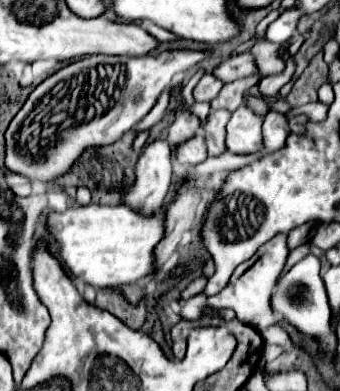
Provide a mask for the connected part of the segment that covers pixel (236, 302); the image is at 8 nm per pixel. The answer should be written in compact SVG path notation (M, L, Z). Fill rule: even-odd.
M273 237L273 241L267 241L249 261L241 263L235 273L231 275L229 285L213 295L213 297L205 297L203 293L197 297L191 297L189 301L185 301L181 305L181 319L193 319L197 317L197 313L201 313L201 305L213 305L213 309L221 311L221 309L233 309L239 321L245 321L247 325L253 325L257 331L265 331L269 325L275 323L273 311L271 311L271 295L273 289L277 285L277 277L285 265L285 259L289 255L287 249L287 237Z

